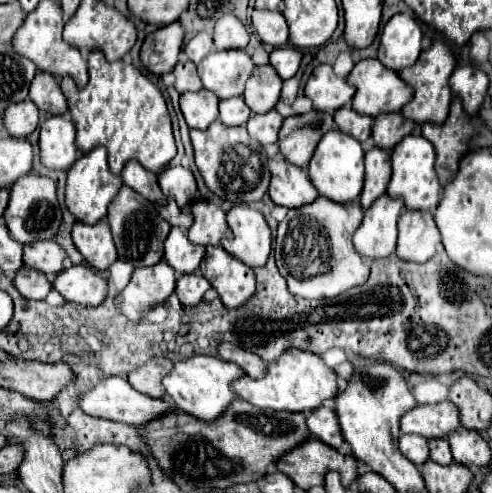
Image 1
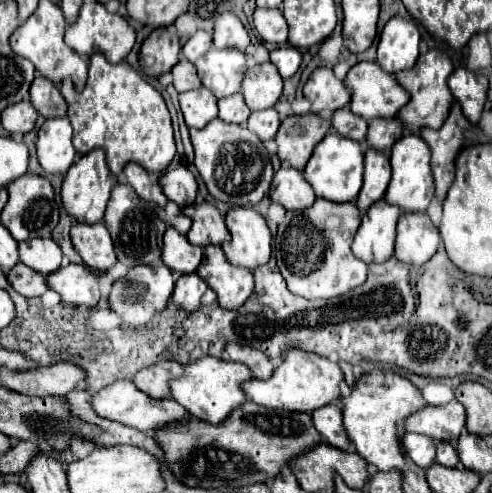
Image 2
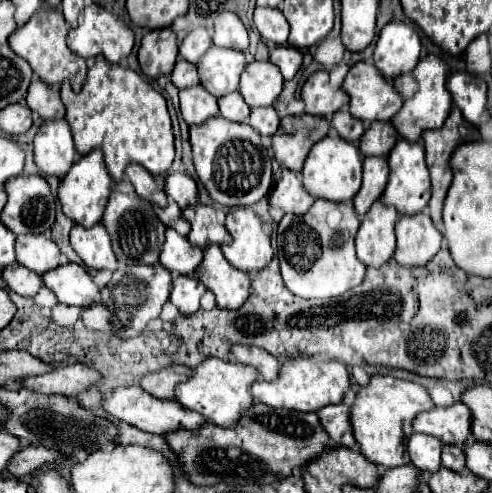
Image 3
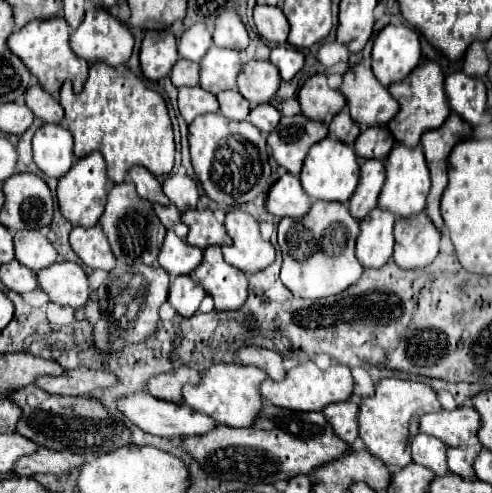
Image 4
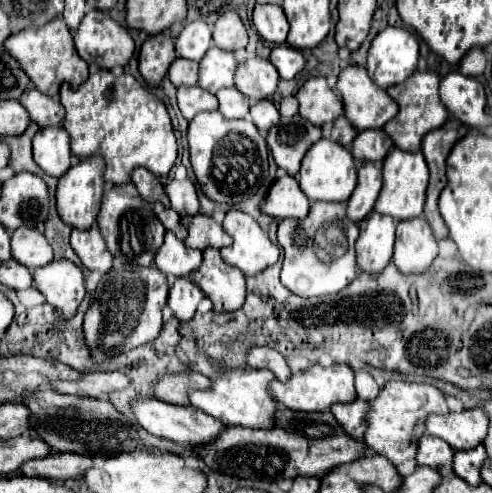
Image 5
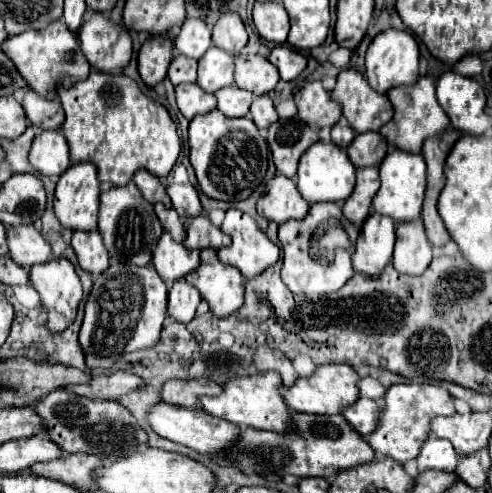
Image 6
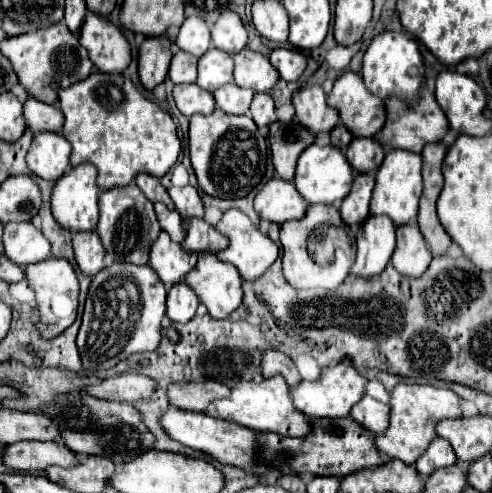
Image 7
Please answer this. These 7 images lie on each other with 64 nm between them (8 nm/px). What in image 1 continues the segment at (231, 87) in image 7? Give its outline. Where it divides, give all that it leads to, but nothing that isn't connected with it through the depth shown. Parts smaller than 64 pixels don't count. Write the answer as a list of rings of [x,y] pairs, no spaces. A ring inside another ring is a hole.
[[[242,96],[220,100],[220,116],[218,116],[218,120],[224,122],[226,126],[244,126],[250,116],[252,116],[252,112],[246,106]]]

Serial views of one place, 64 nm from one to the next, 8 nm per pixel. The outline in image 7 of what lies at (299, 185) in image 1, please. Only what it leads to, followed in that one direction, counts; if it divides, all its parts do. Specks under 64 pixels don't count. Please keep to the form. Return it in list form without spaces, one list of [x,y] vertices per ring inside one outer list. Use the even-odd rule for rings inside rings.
[[[272,178],[254,198],[254,210],[262,220],[282,224],[292,218],[302,218],[308,204],[288,180]]]

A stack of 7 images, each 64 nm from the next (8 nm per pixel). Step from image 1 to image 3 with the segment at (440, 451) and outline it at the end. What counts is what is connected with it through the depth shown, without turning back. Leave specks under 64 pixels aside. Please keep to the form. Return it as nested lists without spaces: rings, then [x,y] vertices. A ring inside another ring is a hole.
[[[444,446],[442,450],[442,466],[454,470],[454,472],[464,472],[466,470],[466,454],[458,446]]]

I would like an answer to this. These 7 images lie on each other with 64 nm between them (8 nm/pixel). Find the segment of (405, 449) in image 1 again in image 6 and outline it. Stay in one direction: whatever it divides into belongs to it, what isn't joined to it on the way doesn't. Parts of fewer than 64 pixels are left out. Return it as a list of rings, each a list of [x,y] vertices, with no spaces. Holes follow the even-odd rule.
[[[432,436],[424,446],[418,460],[418,472],[426,470],[450,470],[454,472],[458,466],[458,456],[448,440]]]

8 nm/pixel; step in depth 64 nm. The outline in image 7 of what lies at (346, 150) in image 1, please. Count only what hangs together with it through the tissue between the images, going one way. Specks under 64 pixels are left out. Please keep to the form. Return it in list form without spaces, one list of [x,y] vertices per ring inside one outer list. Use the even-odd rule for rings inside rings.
[[[310,144],[298,158],[294,186],[308,204],[334,204],[344,200],[352,188],[352,180],[354,172],[338,148]]]

